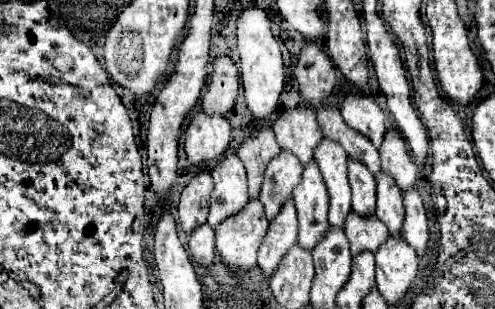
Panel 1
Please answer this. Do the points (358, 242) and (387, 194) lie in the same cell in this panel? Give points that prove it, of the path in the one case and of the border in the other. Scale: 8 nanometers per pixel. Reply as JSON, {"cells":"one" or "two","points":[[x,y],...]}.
{"cells":"two","points":[[375,215],[378,217],[378,220],[381,220],[387,226],[389,237]]}

